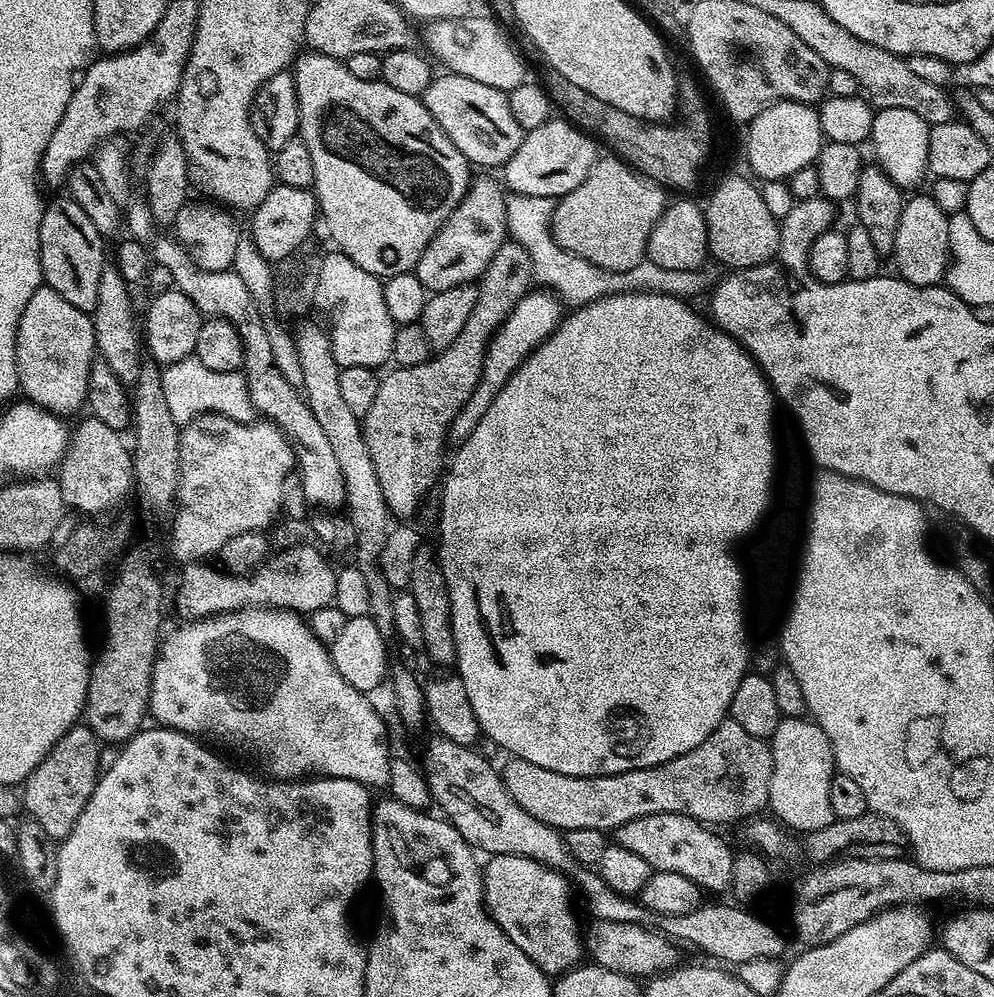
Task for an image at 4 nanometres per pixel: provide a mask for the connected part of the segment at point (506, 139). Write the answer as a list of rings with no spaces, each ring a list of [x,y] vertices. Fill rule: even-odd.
[[[456,72],[443,75],[437,75],[430,86],[426,86],[422,97],[426,110],[448,135],[450,142],[462,150],[469,165],[481,164],[484,170],[499,169],[514,150],[518,150],[525,133],[510,114],[508,93],[494,90],[494,86],[485,86],[483,82],[474,82],[474,78],[466,78]]]

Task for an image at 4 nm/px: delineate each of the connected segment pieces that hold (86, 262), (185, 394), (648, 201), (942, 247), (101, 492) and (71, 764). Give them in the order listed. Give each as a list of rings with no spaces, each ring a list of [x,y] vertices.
[[[70,198],[64,200],[48,200],[44,206],[42,222],[40,223],[40,269],[44,275],[43,283],[49,288],[58,290],[70,306],[78,306],[78,310],[89,314],[95,312],[98,302],[98,282],[102,278],[102,270],[106,263],[104,257],[105,237],[98,230],[94,230],[94,222],[82,211],[82,206]]]
[[[195,355],[187,356],[186,359],[169,364],[163,369],[162,390],[166,394],[166,406],[170,406],[170,414],[174,414],[177,424],[181,426],[191,423],[204,413],[216,413],[239,423],[248,423],[254,416],[243,371],[210,370],[202,366],[202,362]]]
[[[615,154],[601,155],[590,174],[570,194],[559,197],[552,210],[552,236],[566,250],[611,272],[634,270],[646,258],[648,239],[670,203],[658,181],[636,171]]]
[[[931,195],[916,196],[905,203],[902,222],[898,222],[898,238],[894,242],[891,259],[896,260],[899,279],[919,288],[939,285],[945,279],[949,264],[947,224],[949,216],[932,200]]]
[[[91,414],[85,415],[85,420],[77,428],[71,429],[68,449],[58,465],[58,473],[60,472],[58,483],[62,490],[65,509],[76,514],[85,512],[88,515],[85,517],[96,518],[99,512],[106,511],[127,488],[129,491],[133,487],[132,454],[129,445],[126,446],[120,441],[120,436],[121,433],[117,429],[106,426],[106,422],[98,422],[98,418],[94,418]]]
[[[77,722],[38,762],[34,771],[24,779],[22,785],[22,808],[29,812],[31,823],[42,826],[42,830],[53,841],[64,840],[74,830],[74,822],[86,810],[90,794],[102,772],[100,764],[102,742],[88,729],[87,723]]]

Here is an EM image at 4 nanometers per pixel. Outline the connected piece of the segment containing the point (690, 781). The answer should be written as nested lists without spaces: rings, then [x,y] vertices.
[[[726,718],[702,746],[694,746],[694,750],[658,766],[605,776],[571,776],[534,766],[534,762],[508,758],[504,768],[502,764],[502,775],[510,798],[526,814],[534,814],[538,822],[546,822],[561,833],[598,830],[608,834],[634,818],[663,812],[686,814],[702,824],[717,826],[747,822],[768,808],[772,749],[768,740],[754,738],[738,722]]]

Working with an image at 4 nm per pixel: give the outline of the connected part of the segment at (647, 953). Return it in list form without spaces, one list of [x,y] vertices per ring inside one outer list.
[[[596,920],[586,928],[587,955],[606,970],[623,972],[625,976],[633,978],[651,978],[677,967],[679,951],[681,952],[681,949],[673,941],[652,926]]]

